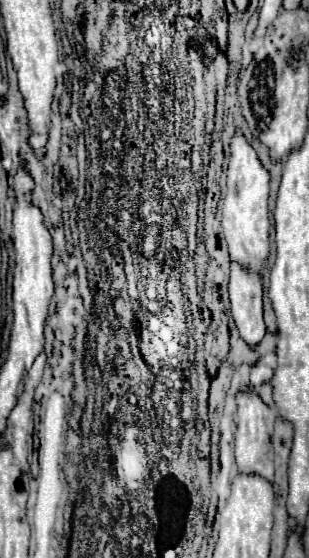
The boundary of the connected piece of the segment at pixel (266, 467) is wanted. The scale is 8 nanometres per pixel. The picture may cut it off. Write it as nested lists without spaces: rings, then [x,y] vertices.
[[[245,388],[237,396],[237,432],[235,432],[235,460],[241,474],[257,474],[273,482],[273,446],[271,446],[271,434],[275,426],[277,412],[273,412],[259,396],[251,392],[251,388]]]

